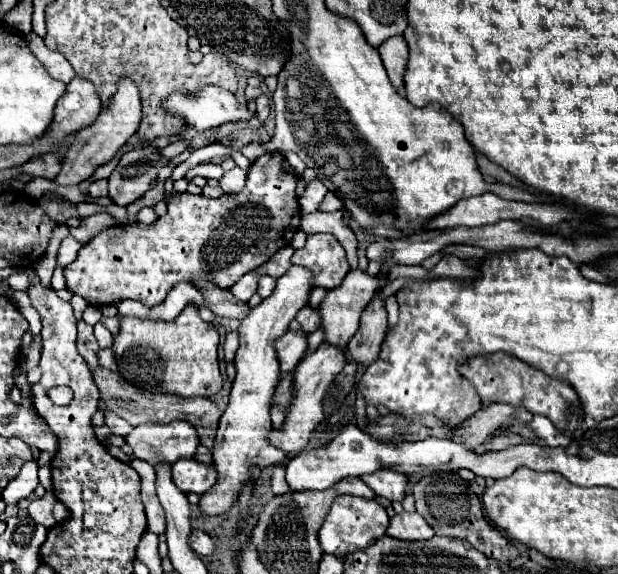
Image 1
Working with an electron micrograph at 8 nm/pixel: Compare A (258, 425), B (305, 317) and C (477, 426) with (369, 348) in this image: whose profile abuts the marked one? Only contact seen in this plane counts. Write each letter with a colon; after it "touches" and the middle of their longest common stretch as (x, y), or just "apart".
A: apart
B: apart
C: apart

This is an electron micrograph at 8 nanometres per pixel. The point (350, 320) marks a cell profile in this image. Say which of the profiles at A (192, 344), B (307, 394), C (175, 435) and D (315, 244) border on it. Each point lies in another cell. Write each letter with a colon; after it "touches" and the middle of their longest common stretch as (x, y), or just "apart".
A: apart
B: touches (336, 345)
C: apart
D: touches (341, 281)

